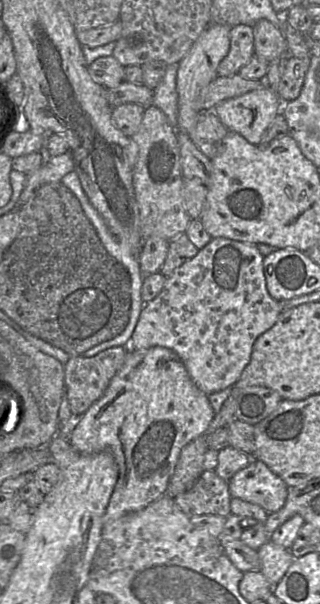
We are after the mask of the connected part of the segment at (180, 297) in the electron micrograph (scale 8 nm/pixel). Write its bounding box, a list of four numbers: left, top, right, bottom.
[132,237,280,394]

